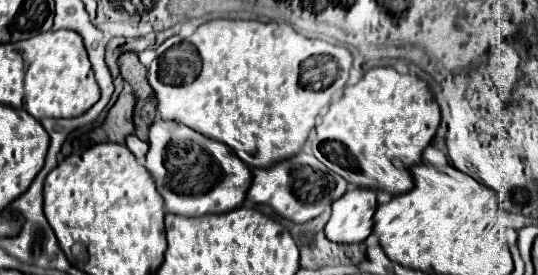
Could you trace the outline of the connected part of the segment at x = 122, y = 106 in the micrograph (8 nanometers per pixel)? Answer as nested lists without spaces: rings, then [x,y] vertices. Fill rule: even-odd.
[[[129,87],[123,89],[115,105],[111,107],[105,123],[91,131],[91,141],[111,141],[111,143],[125,143],[125,137],[135,133],[133,125],[133,107],[135,107],[135,95]]]

